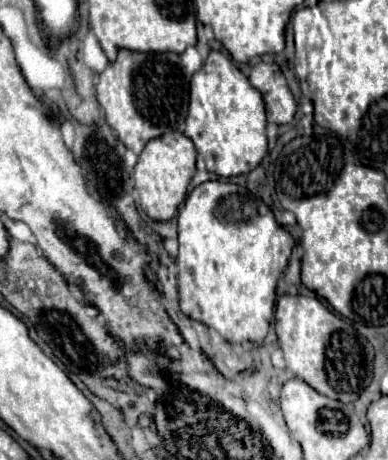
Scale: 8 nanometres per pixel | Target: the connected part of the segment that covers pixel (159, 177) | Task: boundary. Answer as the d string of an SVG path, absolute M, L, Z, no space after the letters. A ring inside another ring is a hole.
M169 132L157 140L151 140L143 148L133 178L135 178L135 188L139 192L139 204L151 220L167 222L177 214L179 204L187 196L187 186L195 174L195 161L195 146L181 132Z

